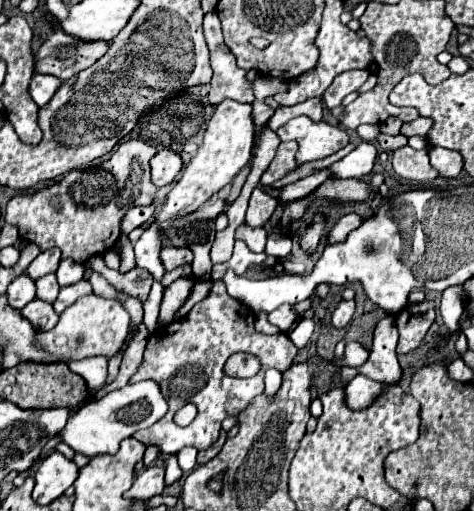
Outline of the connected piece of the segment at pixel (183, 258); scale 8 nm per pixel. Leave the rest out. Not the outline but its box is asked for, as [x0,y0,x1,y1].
[162,247,194,271]

